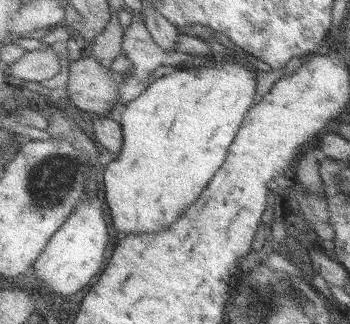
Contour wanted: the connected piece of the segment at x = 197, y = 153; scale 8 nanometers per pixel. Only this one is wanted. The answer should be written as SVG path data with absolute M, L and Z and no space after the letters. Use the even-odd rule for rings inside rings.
M231 53L220 57L215 55L207 58L202 65L175 70L173 73L158 77L141 95L127 103L126 106L123 106L124 112L120 119L124 135L123 147L120 153L115 156L115 159L108 163L104 171L104 193L108 208L111 209L111 217L116 225L119 238L134 233L153 233L167 229L193 201L199 199L203 189L211 183L214 175L226 163L231 144L234 143L239 127L243 125L247 113L254 108L255 97L257 97L258 90L262 88L262 85L258 85L257 74L253 71L254 67L249 68L247 65L243 65L241 60Z

